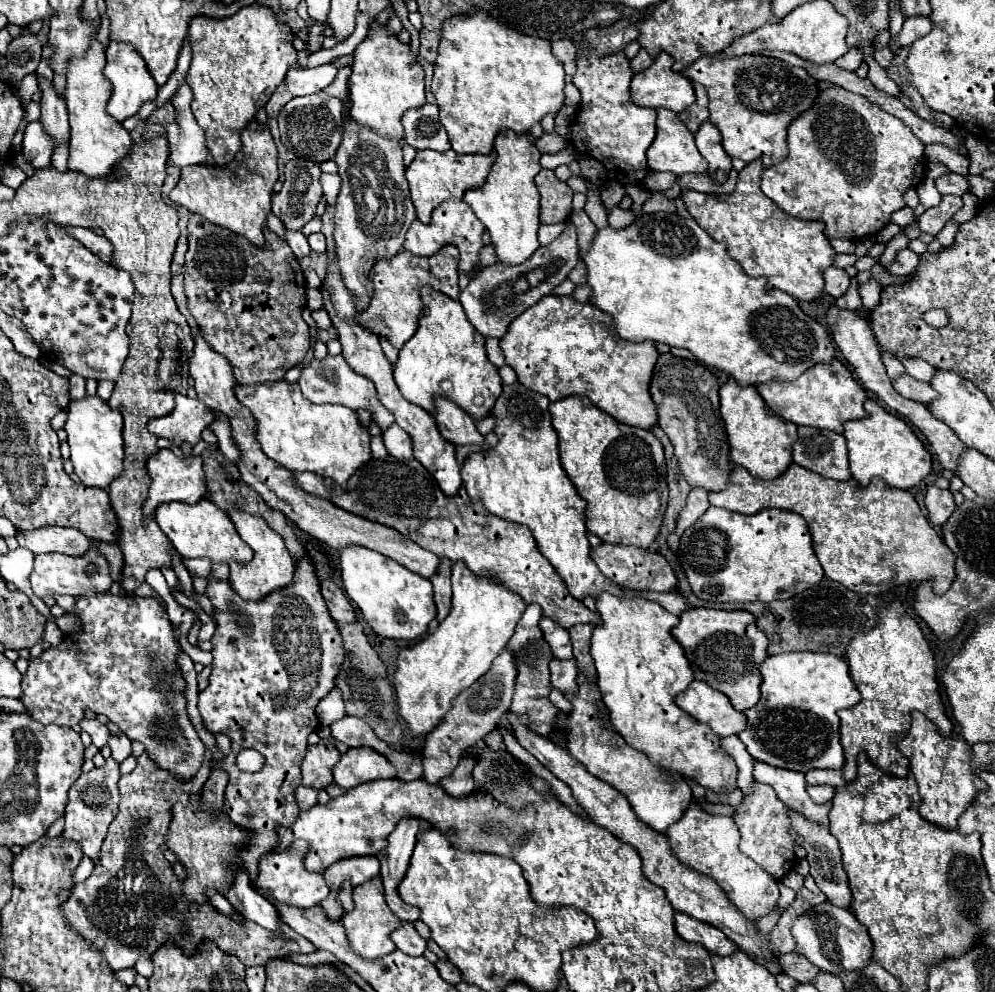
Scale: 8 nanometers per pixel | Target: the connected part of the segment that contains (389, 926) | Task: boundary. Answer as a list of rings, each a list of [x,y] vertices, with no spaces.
[[[380,876],[354,888],[354,910],[346,912],[342,916],[342,924],[346,928],[346,934],[348,934],[352,948],[362,958],[380,958],[380,956],[386,956],[386,954],[396,950],[394,942],[390,940],[390,934],[394,928],[398,928],[402,924],[402,920],[384,902],[384,888],[382,888]]]

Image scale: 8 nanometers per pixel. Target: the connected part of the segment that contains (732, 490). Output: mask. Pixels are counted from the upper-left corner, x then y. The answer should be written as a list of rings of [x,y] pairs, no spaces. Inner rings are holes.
[[[790,464],[790,468],[782,476],[774,480],[760,480],[754,478],[742,466],[738,466],[730,476],[730,486],[726,486],[726,490],[722,492],[710,494],[708,500],[712,506],[720,506],[742,514],[756,514],[762,508],[782,508],[782,510],[798,512],[800,516],[806,518],[812,530],[814,550],[824,568],[824,574],[830,580],[840,582],[858,594],[884,594],[892,586],[902,586],[908,582],[922,582],[922,580],[934,580],[934,594],[942,594],[950,588],[956,576],[954,554],[936,534],[936,530],[928,524],[914,496],[908,490],[886,486],[886,482],[880,478],[872,478],[868,486],[860,486],[854,478],[846,482],[826,480],[820,474],[814,474],[798,464]]]

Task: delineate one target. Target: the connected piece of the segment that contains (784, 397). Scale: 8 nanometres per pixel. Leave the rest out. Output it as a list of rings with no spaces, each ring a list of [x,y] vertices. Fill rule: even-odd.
[[[834,360],[832,364],[820,364],[820,366],[810,368],[806,374],[802,374],[792,384],[766,382],[766,384],[758,386],[758,392],[762,394],[766,404],[776,414],[780,414],[782,418],[786,418],[798,426],[814,426],[814,428],[824,428],[824,430],[842,434],[844,422],[860,420],[866,416],[866,410],[864,410],[866,392],[840,360]]]

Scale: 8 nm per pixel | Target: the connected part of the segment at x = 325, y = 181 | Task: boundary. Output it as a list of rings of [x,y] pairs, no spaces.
[[[338,173],[322,174],[320,184],[322,184],[322,188],[324,188],[324,198],[326,198],[328,206],[334,206],[336,196],[338,196],[338,192],[340,192],[340,176],[338,176]]]

